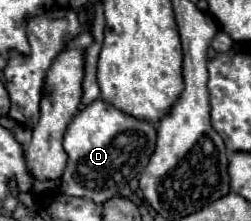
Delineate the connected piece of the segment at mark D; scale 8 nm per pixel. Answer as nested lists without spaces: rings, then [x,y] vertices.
[[[96,100],[74,116],[70,122],[64,148],[68,154],[68,166],[62,174],[60,192],[80,198],[90,198],[94,202],[108,202],[118,196],[132,178],[138,178],[146,168],[156,146],[156,128],[144,120],[130,118],[116,110],[114,106]]]

